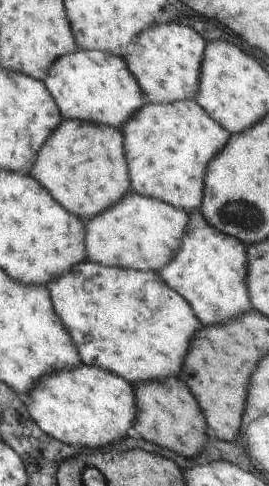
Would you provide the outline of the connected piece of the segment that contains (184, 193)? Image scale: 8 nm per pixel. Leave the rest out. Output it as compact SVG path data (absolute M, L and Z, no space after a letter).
M193 99L172 103L146 101L128 121L125 121L121 131L124 136L124 155L131 174L129 178L132 191L174 206L176 209L183 209L190 214L199 211L204 195L204 176L208 164L225 148L231 134L215 122Z

